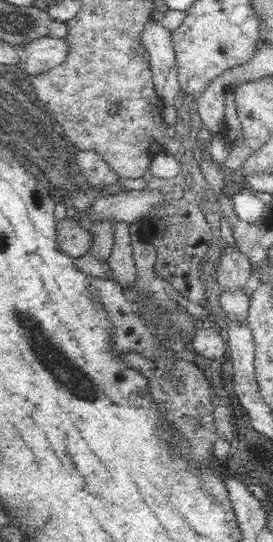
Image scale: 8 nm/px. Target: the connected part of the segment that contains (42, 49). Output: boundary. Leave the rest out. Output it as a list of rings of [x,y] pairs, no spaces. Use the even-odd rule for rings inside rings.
[[[52,35],[28,40],[26,44],[18,47],[18,66],[24,68],[30,78],[34,77],[62,64],[70,52],[68,48],[70,45],[65,38]]]

